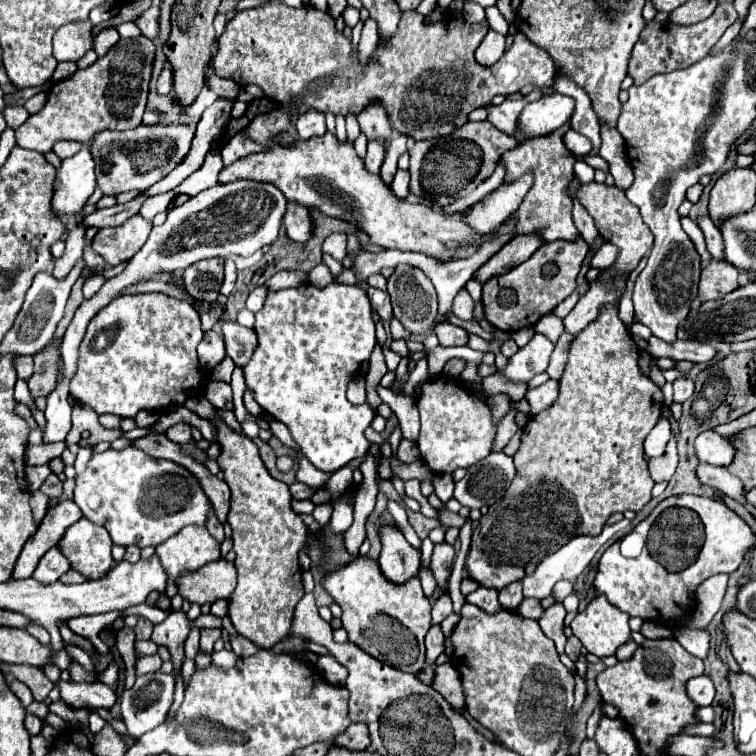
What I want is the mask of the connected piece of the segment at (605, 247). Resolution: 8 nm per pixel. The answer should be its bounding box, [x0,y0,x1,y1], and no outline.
[592,242,618,270]

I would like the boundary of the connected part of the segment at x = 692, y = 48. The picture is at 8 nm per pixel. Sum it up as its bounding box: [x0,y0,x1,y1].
[628,4,738,86]

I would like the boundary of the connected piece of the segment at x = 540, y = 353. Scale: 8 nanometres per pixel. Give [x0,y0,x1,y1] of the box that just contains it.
[502,332,554,382]

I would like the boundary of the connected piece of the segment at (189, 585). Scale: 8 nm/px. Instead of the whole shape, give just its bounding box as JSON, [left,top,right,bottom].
[176,558,236,604]

